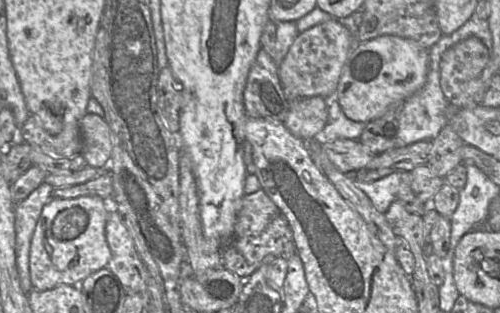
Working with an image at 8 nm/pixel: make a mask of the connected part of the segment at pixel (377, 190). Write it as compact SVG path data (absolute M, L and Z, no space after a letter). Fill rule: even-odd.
M396 171L375 181L361 181L356 178L356 175L352 175L352 177L357 188L369 197L379 212L384 214L391 203L398 199L398 189L402 172L406 171Z

